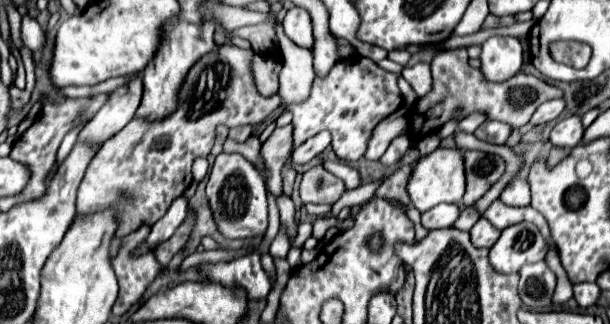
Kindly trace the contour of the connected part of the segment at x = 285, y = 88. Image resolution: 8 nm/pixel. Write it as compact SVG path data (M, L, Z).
M281 22L276 24L276 35L282 52L282 72L280 72L280 98L286 106L302 104L310 96L314 82L312 54L296 46L283 30Z

